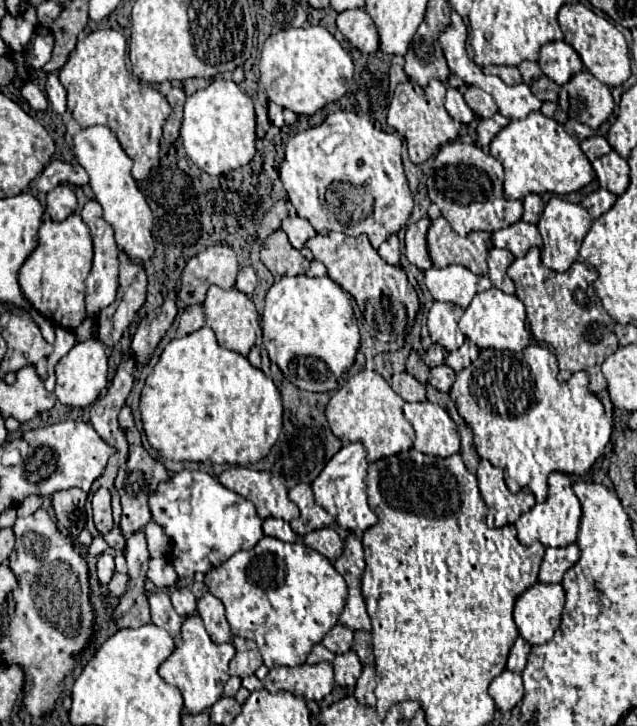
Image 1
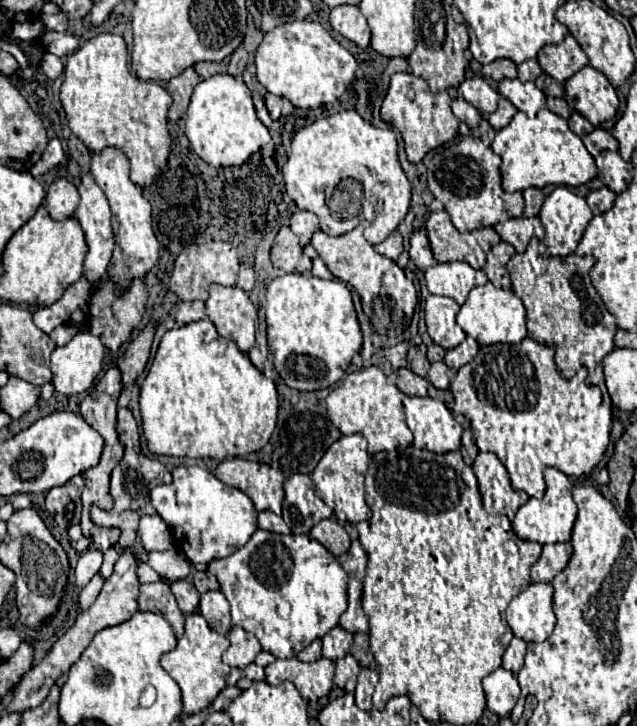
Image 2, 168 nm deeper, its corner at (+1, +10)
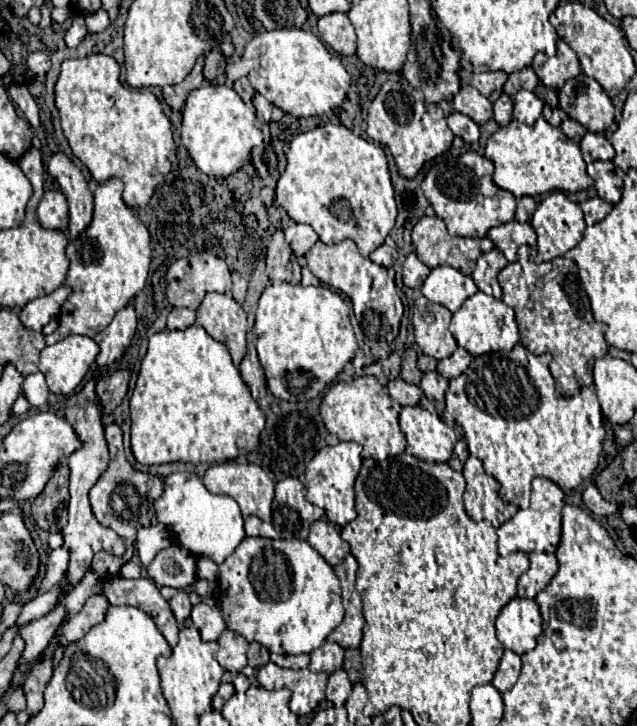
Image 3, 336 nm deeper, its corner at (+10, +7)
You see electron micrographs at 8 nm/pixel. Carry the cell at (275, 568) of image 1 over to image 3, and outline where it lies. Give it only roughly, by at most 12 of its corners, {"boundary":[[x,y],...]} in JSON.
{"boundary":[[244,538],[220,566],[226,628],[310,654],[344,618],[306,540]]}

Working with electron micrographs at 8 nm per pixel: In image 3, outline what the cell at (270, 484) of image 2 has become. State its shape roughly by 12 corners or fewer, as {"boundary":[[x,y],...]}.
{"boundary":[[226,461],[202,480],[244,516],[272,520],[275,482],[260,466]]}

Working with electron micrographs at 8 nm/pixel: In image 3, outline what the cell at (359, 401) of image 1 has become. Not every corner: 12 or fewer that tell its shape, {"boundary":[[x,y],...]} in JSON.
{"boundary":[[374,376],[328,388],[320,416],[362,458],[406,450],[400,404]]}

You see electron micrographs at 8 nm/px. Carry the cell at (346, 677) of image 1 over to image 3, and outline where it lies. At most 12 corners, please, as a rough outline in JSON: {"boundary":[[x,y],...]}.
{"boundary":[[344,668],[328,676],[326,698],[342,706],[352,692]]}

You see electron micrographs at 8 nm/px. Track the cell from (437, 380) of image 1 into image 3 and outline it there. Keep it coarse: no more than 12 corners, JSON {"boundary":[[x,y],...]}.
{"boundary":[[424,372],[420,388],[428,400],[442,400],[448,380]]}

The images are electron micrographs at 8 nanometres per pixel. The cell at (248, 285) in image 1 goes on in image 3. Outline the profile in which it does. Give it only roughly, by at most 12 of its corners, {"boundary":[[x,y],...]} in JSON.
{"boundary":[[232,272],[232,296],[238,304],[246,298],[248,282]]}

